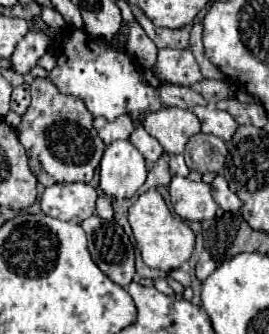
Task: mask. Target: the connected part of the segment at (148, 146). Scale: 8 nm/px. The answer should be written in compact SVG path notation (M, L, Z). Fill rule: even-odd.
M138 126L138 128L130 134L130 142L140 150L140 154L144 156L144 160L146 160L148 164L154 164L154 162L160 158L160 154L164 152L162 146L160 146L160 142L158 142L156 138L152 138L142 126Z

